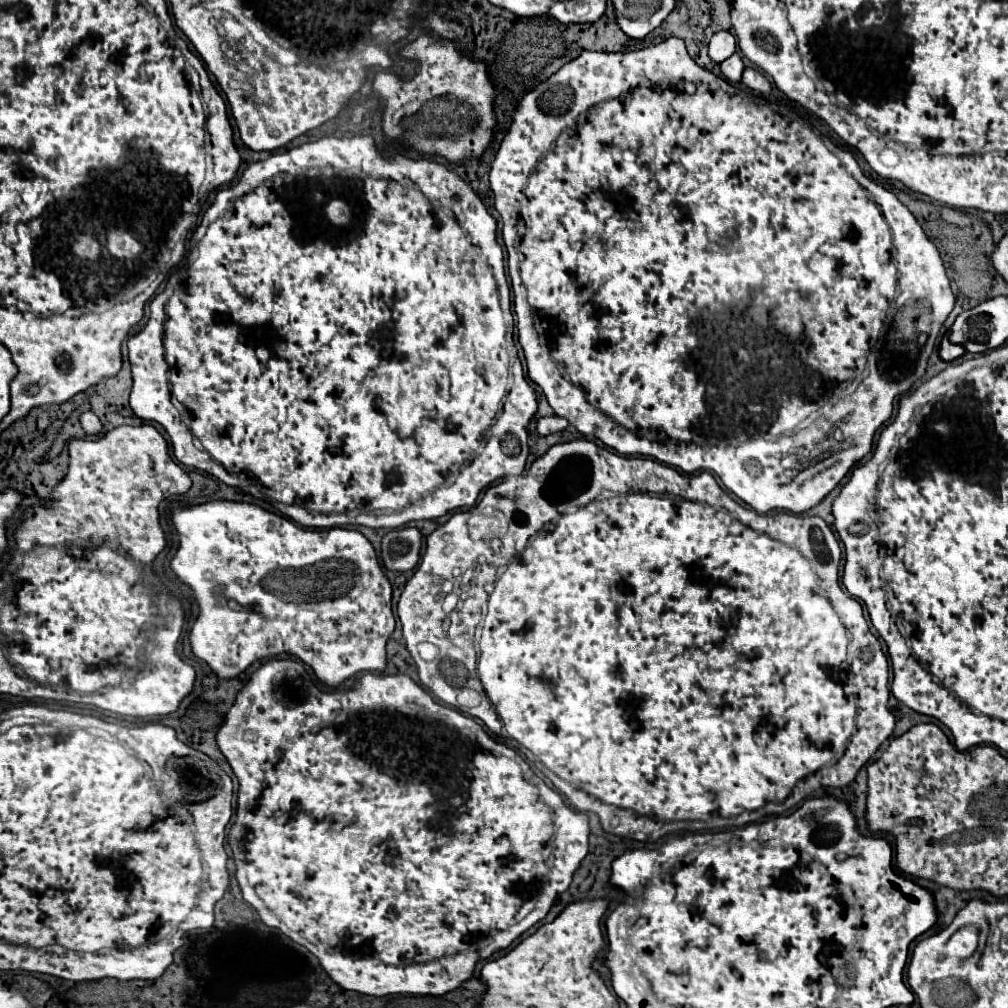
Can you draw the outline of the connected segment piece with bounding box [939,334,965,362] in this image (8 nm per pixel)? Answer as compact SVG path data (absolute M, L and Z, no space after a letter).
M945 334L943 336L943 340L941 340L941 346L939 346L939 358L943 360L943 362L951 362L951 360L955 360L955 358L959 358L959 356L963 356L963 348L961 346L957 346L957 344L951 344L949 342L949 334Z

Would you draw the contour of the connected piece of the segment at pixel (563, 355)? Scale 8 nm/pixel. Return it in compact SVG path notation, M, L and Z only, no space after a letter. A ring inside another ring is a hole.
M667 38L665 42L661 44L655 44L655 46L647 46L647 48L641 48L641 50L635 50L635 52L617 52L617 54L611 54L611 52L583 52L581 56L577 56L575 60L567 62L561 70L557 70L553 76L549 76L545 82L537 84L531 92L525 94L525 98L521 98L517 110L513 112L513 122L509 126L509 132L505 134L499 150L497 150L497 156L493 160L493 166L491 166L491 172L489 172L489 182L491 182L491 190L493 190L493 196L495 196L495 208L497 212L501 214L503 218L503 242L507 246L508 254L508 274L511 279L511 288L513 293L513 308L515 316L517 316L517 332L518 341L523 348L525 354L525 360L527 360L527 374L529 378L543 390L543 394L547 396L547 402L549 406L555 410L557 416L561 418L567 418L581 434L595 434L597 440L601 440L605 446L613 448L615 452L619 454L625 454L625 456L651 456L651 458L657 458L659 462L667 464L667 466L673 466L685 474L695 474L695 472L711 472L713 476L717 476L725 488L729 492L733 492L737 498L741 498L745 504L749 504L755 512L771 512L771 510L787 510L787 512L805 512L813 506L817 506L843 478L845 474L851 470L853 464L857 464L857 460L865 458L871 448L873 448L873 436L875 432L891 418L893 414L893 400L901 394L905 394L923 374L925 374L925 366L927 366L927 360L935 348L935 338L939 334L939 328L943 326L943 322L947 320L949 312L953 310L953 304L955 304L955 298L951 294L951 286L949 286L949 278L945 276L945 266L943 266L943 260L935 248L935 244L925 236L925 232L921 230L919 222L915 220L915 216L907 210L907 206L903 206L897 196L889 190L885 190L883 186L875 184L873 180L867 177L860 168L854 155L847 149L837 146L832 143L829 137L822 135L815 127L809 127L807 124L803 124L801 120L792 118L796 114L789 111L789 114L773 104L767 104L765 98L759 98L755 96L755 92L751 90L741 90L737 86L729 86L729 82L725 80L719 80L713 72L701 68L695 64L695 60L687 54L687 48L685 48L685 42L679 40L679 38ZM887 308L895 308L895 318L891 322L891 326L887 328L885 332L885 340L881 340L879 344L872 346L872 340L879 339L881 336L881 330L883 329L883 320L885 320L885 312ZM843 354L863 354L865 360L857 362L851 366L851 370L863 370L863 374L855 376L855 378L849 378L845 382L836 383L836 389L832 392L829 401L833 405L831 410L819 410L817 407L823 400L818 402L810 402L800 400L800 397L805 390L809 390L811 386L823 386L823 376L827 376L827 370L843 370ZM800 400L804 402L797 404ZM743 432L756 432L750 437ZM697 440L713 440L711 446L698 445L703 442L697 442ZM797 456L811 456L811 460L815 460L815 456L823 456L821 462L809 462L807 468L803 468L803 464L799 466L797 464Z

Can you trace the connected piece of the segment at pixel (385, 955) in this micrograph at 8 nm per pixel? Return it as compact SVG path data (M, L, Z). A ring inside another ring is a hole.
M273 658L255 670L249 682L241 688L235 704L225 714L215 740L239 780L237 816L233 822L235 826L229 832L229 846L233 850L235 876L245 876L247 872L247 880L237 880L245 902L255 908L259 919L268 927L279 930L316 957L323 954L319 960L321 968L345 990L369 996L442 996L457 990L473 976L479 960L487 960L495 952L507 948L515 938L547 916L555 898L569 888L575 870L581 866L581 860L589 850L587 814L569 808L555 790L545 786L545 782L513 748L491 738L473 718L463 716L455 708L437 704L431 694L415 684L407 674L385 676L367 672L349 690L321 692L311 680L307 680L305 666L301 662L291 658ZM445 794L461 794L455 796L455 800L447 798L447 818ZM367 948L375 952L375 957L345 953L367 952Z

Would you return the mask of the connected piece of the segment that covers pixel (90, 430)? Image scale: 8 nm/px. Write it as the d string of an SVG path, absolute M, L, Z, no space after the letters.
M83 412L81 414L81 418L79 418L79 422L81 422L81 428L87 432L87 434L99 434L101 432L101 422L99 422L99 418L93 414L93 412Z

